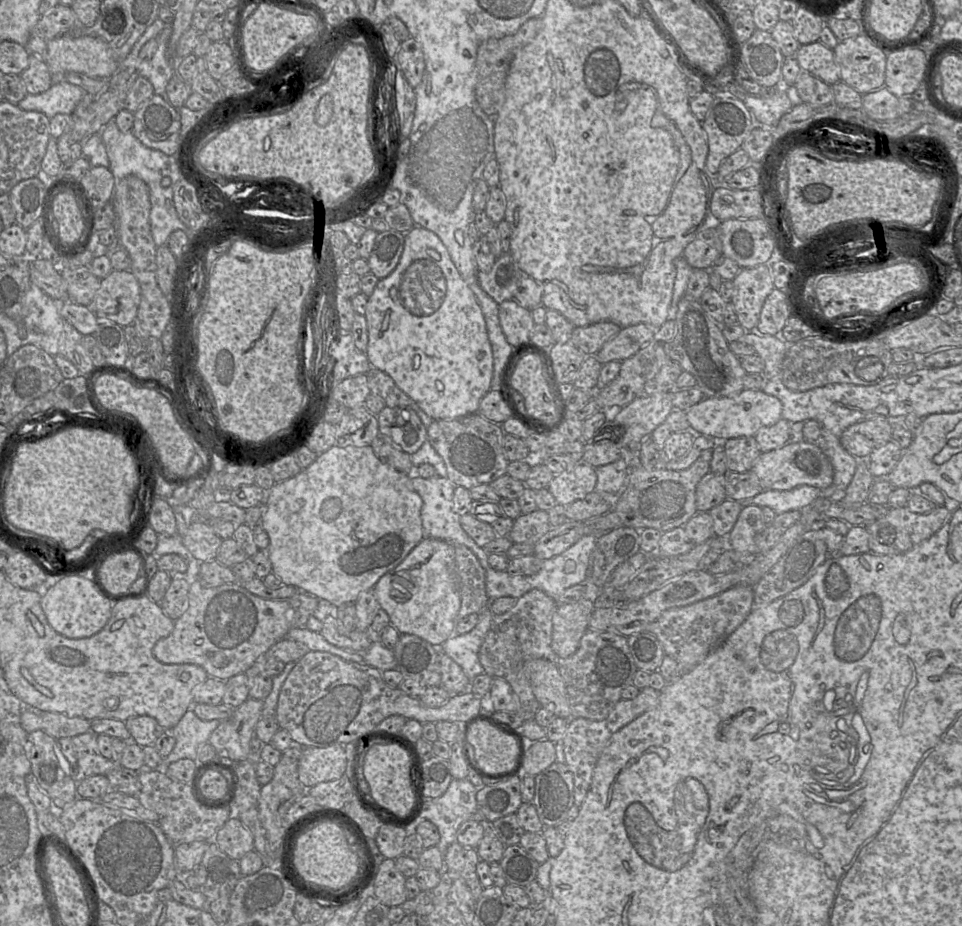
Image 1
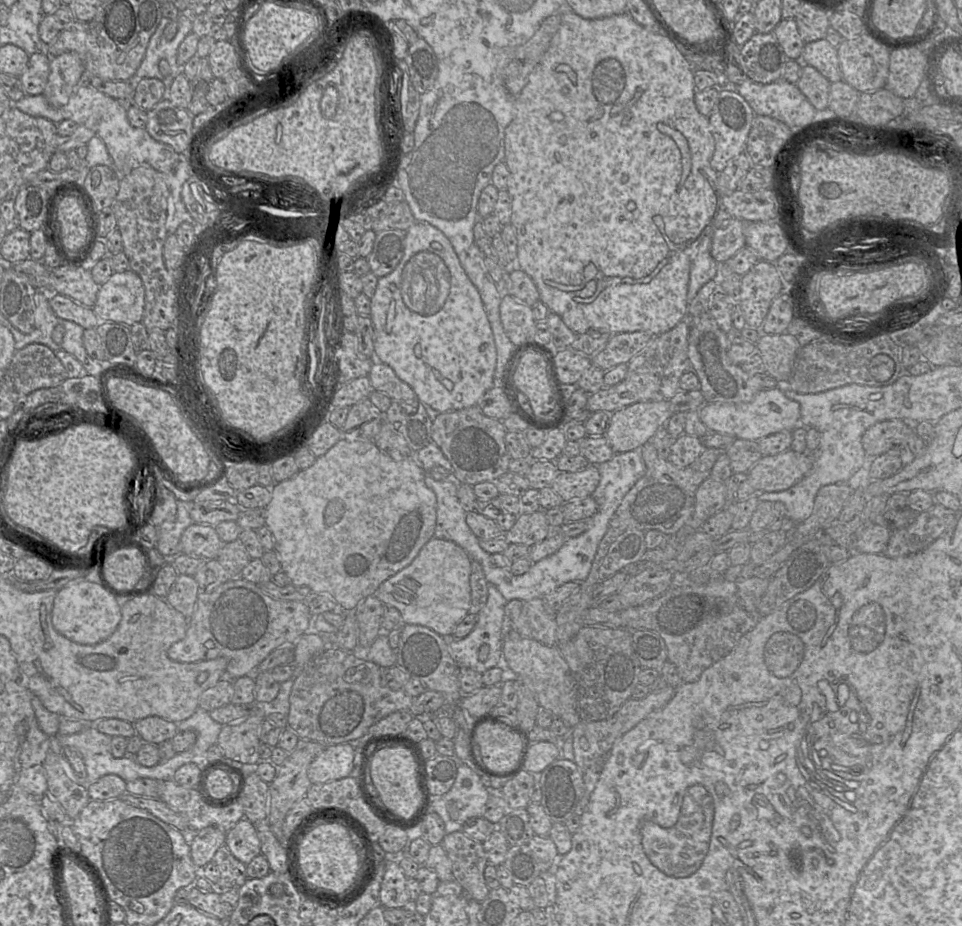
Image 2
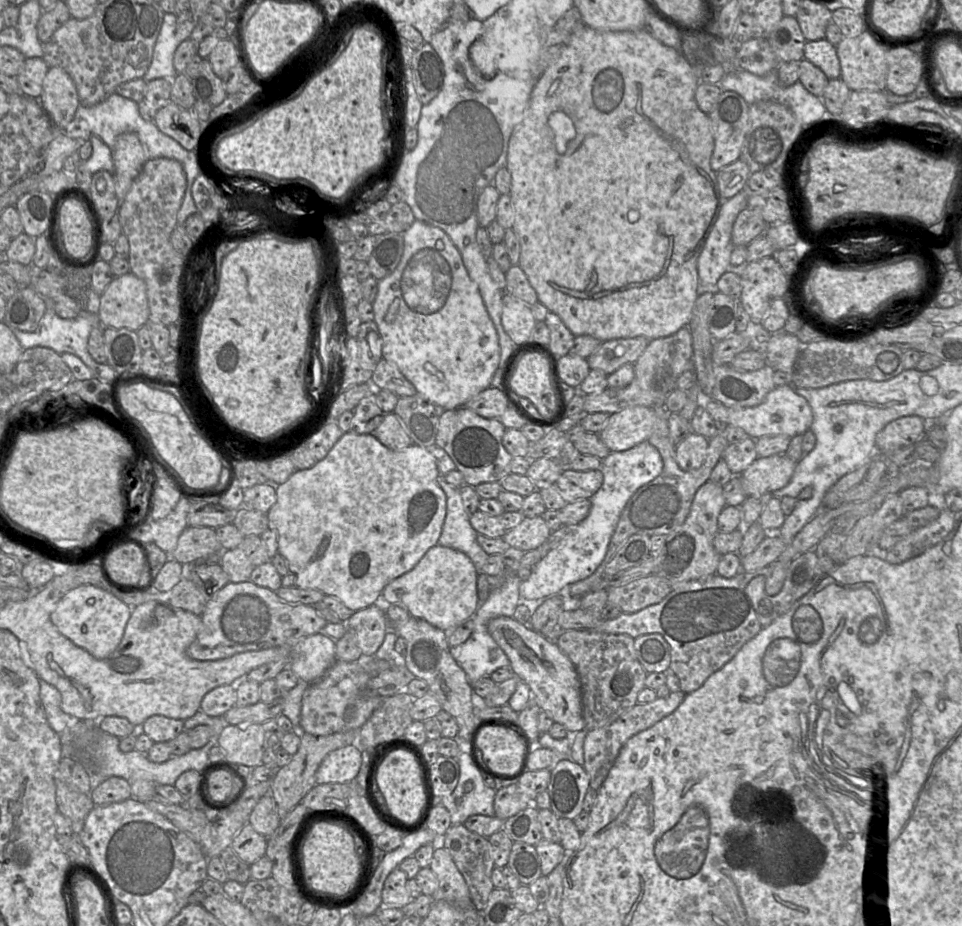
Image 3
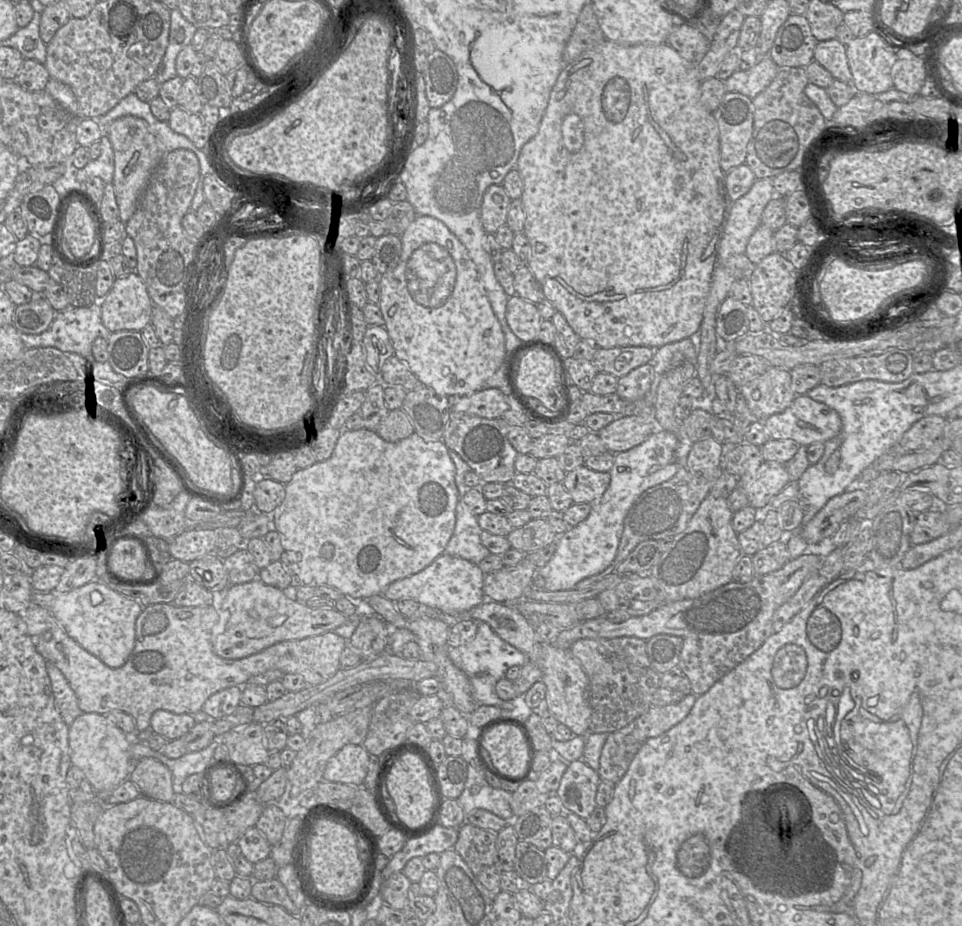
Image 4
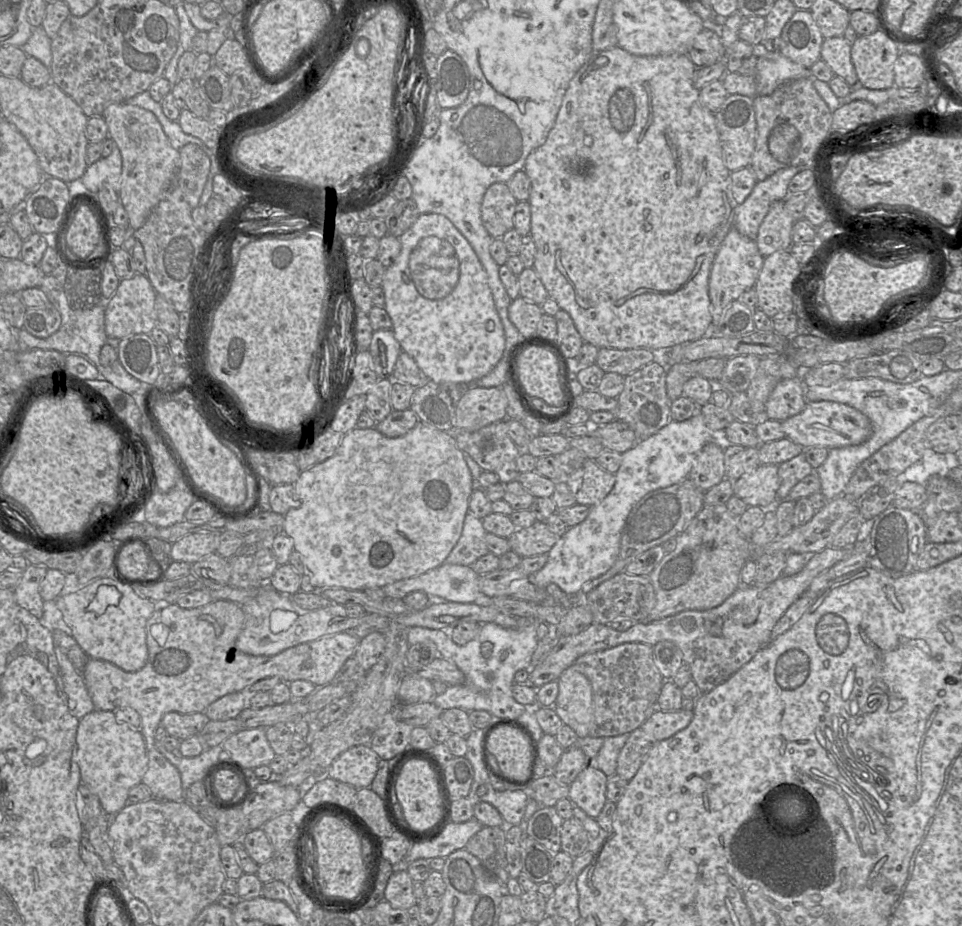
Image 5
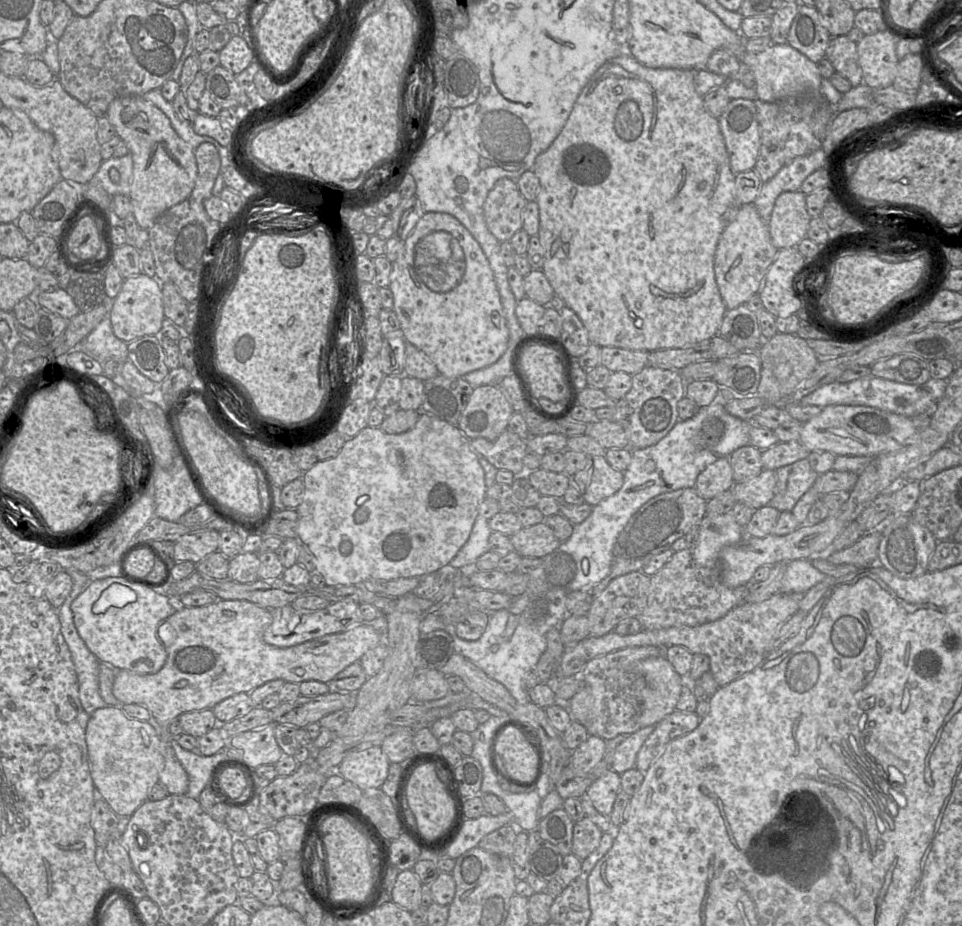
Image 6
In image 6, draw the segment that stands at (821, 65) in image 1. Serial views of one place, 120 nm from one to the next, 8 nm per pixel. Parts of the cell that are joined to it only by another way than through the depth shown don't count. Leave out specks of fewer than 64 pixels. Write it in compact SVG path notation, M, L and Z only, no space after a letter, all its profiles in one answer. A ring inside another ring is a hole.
M847 35L833 37L829 42L825 56L829 59L835 71L848 79L852 87L863 83L856 44Z

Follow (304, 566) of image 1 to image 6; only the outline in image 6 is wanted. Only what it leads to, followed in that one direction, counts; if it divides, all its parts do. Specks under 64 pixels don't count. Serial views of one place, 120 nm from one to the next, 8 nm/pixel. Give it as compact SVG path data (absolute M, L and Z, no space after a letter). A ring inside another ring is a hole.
M421 413L419 420L415 426L404 433L389 434L381 430L381 428L366 427L361 430L356 436L351 439L346 439L345 444L339 451L339 453L327 460L318 460L308 471L303 472L302 479L304 482L303 499L300 505L296 508L298 513L298 525L297 525L297 540L302 541L315 557L315 568L323 576L325 584L327 586L349 586L362 583L368 579L379 580L393 580L397 578L423 576L437 571L438 569L448 565L450 561L455 557L461 547L466 543L471 533L473 524L478 517L478 508L480 503L486 498L487 486L485 483L485 472L479 463L479 455L471 447L471 439L466 437L457 425L452 425L434 415Z

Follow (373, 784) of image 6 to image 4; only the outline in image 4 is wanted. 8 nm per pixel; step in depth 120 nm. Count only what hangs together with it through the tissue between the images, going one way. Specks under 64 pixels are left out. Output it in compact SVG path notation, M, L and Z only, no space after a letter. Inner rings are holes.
M345 745L328 761L323 780L362 787L369 762L370 754L363 745Z

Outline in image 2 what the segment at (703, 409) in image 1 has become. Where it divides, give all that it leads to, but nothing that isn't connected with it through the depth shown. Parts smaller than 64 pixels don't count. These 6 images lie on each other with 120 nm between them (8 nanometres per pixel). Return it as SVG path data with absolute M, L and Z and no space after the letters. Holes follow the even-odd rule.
M783 385L761 390L751 401L743 403L705 403L699 409L700 418L710 432L731 435L735 438L759 441L782 431L793 431L799 424L801 409L799 402L790 399L783 391Z

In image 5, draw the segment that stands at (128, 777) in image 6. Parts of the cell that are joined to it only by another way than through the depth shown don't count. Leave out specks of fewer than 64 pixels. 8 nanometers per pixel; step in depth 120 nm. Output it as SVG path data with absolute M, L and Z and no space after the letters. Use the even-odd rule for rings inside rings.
M93 710L79 719L76 744L81 784L99 798L105 813L114 816L127 805L129 790L141 783L147 769L143 734L139 728L118 721L114 711Z

